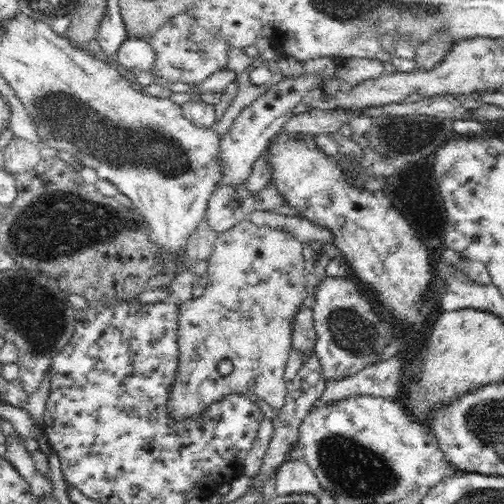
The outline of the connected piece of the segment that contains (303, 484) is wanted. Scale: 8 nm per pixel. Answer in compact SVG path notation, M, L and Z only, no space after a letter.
M288 457L276 473L278 495L294 493L316 495L321 486L316 473L304 457L299 460L291 460Z

